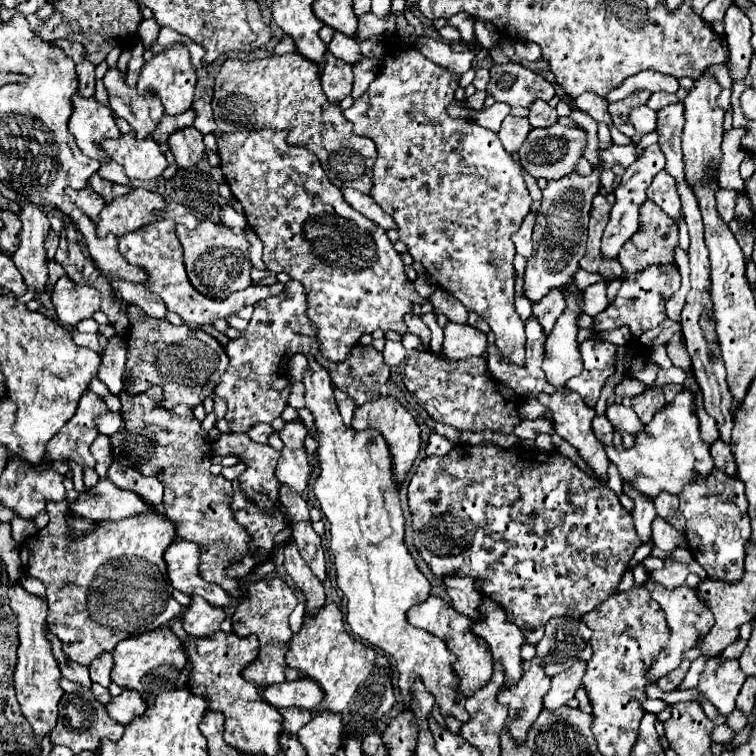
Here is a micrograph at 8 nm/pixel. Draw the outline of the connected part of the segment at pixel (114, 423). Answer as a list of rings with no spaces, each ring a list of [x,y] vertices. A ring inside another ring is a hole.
[[[106,413],[106,415],[102,415],[100,419],[96,419],[96,425],[98,425],[98,431],[100,431],[100,433],[104,433],[104,435],[114,435],[116,431],[120,431],[122,419],[116,417],[116,413]]]

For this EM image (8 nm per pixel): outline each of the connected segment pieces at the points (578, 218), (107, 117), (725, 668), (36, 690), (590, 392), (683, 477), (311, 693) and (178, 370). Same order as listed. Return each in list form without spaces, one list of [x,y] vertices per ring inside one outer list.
[[[614,145],[610,149],[600,151],[600,165],[592,169],[590,175],[582,177],[576,173],[576,185],[572,177],[566,177],[564,181],[548,181],[546,189],[542,191],[542,207],[536,217],[534,225],[534,255],[526,263],[524,273],[524,289],[526,297],[532,301],[542,299],[552,287],[566,285],[574,273],[578,271],[578,261],[584,257],[586,251],[586,233],[588,233],[588,213],[592,209],[592,199],[600,191],[600,173],[602,169],[612,169],[614,165],[630,167],[636,161],[636,147],[620,147]]]
[[[74,93],[72,97],[72,117],[70,117],[70,133],[76,137],[78,147],[84,155],[102,161],[106,153],[98,147],[102,139],[118,137],[120,129],[114,123],[114,113],[108,105],[96,101],[96,97],[80,97]]]
[[[712,657],[700,675],[698,689],[704,693],[706,699],[710,699],[716,709],[722,715],[732,713],[736,707],[736,697],[740,693],[740,687],[744,683],[744,673],[740,673],[738,659],[724,659],[724,657]]]
[[[20,583],[8,585],[6,591],[10,599],[12,611],[18,615],[18,665],[14,671],[14,685],[16,685],[16,697],[22,707],[22,713],[32,723],[32,729],[36,733],[36,739],[40,741],[48,731],[54,729],[58,719],[58,701],[64,695],[64,689],[60,687],[60,667],[56,657],[52,655],[52,643],[46,637],[46,619],[48,619],[48,603],[46,597],[38,597],[28,593]]]
[[[586,339],[580,343],[580,353],[584,359],[584,371],[568,381],[568,389],[576,391],[586,405],[594,407],[604,381],[614,375],[616,345],[600,339]]]
[[[682,389],[676,399],[664,405],[656,417],[644,427],[646,435],[636,435],[636,445],[626,451],[617,451],[615,447],[605,447],[608,459],[616,463],[624,481],[632,483],[634,489],[648,497],[656,497],[660,491],[678,495],[686,483],[692,481],[692,471],[708,475],[714,469],[710,455],[710,443],[700,437],[698,427],[698,407],[696,393]]]
[[[306,677],[280,683],[280,685],[270,685],[262,691],[262,697],[274,705],[276,709],[282,707],[300,707],[300,709],[316,709],[322,701],[322,691],[316,685],[316,681],[308,681]]]
[[[128,305],[126,315],[130,319],[130,331],[124,377],[132,377],[132,387],[128,387],[128,393],[142,393],[152,385],[160,385],[164,389],[162,405],[166,409],[180,403],[196,407],[212,395],[212,389],[216,389],[220,375],[228,367],[224,347],[212,335],[188,325],[176,327],[168,321],[152,319],[136,305]]]

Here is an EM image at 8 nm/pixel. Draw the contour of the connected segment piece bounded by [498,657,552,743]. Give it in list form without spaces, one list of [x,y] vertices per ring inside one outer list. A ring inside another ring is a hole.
[[[534,657],[530,661],[524,661],[522,679],[498,693],[498,701],[510,707],[506,729],[516,741],[522,743],[526,739],[526,731],[536,721],[542,709],[542,699],[550,689],[550,681],[552,677],[548,677],[544,669],[540,669],[540,661],[536,661]]]

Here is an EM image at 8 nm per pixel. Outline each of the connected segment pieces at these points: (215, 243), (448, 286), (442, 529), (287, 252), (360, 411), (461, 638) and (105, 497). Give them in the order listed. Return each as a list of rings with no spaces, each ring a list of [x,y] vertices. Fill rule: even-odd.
[[[202,221],[192,231],[184,229],[184,225],[178,225],[176,233],[184,247],[184,263],[188,279],[200,293],[214,299],[224,299],[230,293],[252,285],[250,243],[246,241],[244,235],[236,235],[226,225],[216,225],[212,221]]]
[[[390,9],[388,17],[376,17],[374,13],[366,13],[366,15],[360,15],[358,17],[358,29],[356,29],[356,37],[352,37],[356,43],[362,43],[366,39],[370,39],[372,35],[378,35],[378,37],[386,37],[390,41],[384,57],[382,57],[382,69],[378,69],[378,75],[376,79],[370,83],[368,91],[364,95],[360,95],[358,99],[354,99],[352,107],[348,107],[344,111],[344,117],[354,125],[354,133],[356,135],[366,135],[370,137],[374,143],[376,143],[376,149],[378,149],[378,159],[376,159],[376,165],[374,165],[374,171],[372,171],[372,199],[386,211],[394,217],[396,221],[396,229],[398,229],[398,235],[402,235],[402,241],[406,243],[408,247],[408,253],[420,261],[426,269],[426,273],[430,277],[436,277],[436,283],[448,291],[450,295],[454,295],[458,301],[462,301],[468,309],[480,313],[490,329],[494,331],[496,335],[496,345],[500,347],[502,355],[512,359],[516,365],[524,365],[524,349],[526,349],[526,335],[524,335],[524,323],[522,319],[518,317],[516,309],[514,309],[514,281],[516,281],[516,269],[514,269],[514,255],[516,255],[516,247],[512,245],[512,233],[516,233],[516,229],[522,225],[522,219],[526,217],[526,213],[530,211],[532,207],[532,197],[524,185],[524,179],[522,179],[522,171],[520,167],[512,161],[512,157],[508,155],[508,151],[502,147],[502,141],[500,137],[478,125],[476,121],[472,119],[458,119],[458,117],[450,117],[448,115],[448,105],[454,101],[454,91],[458,89],[458,83],[460,83],[460,75],[454,75],[450,73],[446,67],[442,65],[436,65],[432,63],[430,59],[426,59],[420,51],[418,53],[402,53],[406,49],[406,45],[402,41],[396,41],[396,35],[398,35],[398,29],[396,29],[396,13]]]
[[[460,443],[446,457],[426,457],[416,467],[408,485],[408,503],[412,511],[412,523],[414,523],[414,545],[418,547],[422,559],[430,565],[430,569],[438,577],[444,577],[448,573],[462,573],[472,579],[480,579],[482,591],[506,609],[508,619],[522,629],[526,643],[532,643],[532,645],[540,641],[546,621],[550,621],[552,617],[566,615],[568,607],[574,607],[578,603],[578,617],[582,617],[584,613],[596,609],[596,605],[606,601],[612,593],[616,593],[622,581],[624,569],[628,567],[628,561],[632,559],[636,547],[642,545],[640,537],[636,537],[636,529],[632,529],[632,515],[622,507],[618,495],[604,481],[596,481],[596,477],[588,477],[588,473],[580,471],[568,457],[560,455],[558,451],[538,451],[538,449],[526,449],[522,445],[514,449],[500,449],[494,445],[470,447]]]
[[[262,129],[262,131],[252,131],[252,133],[224,133],[222,137],[218,137],[218,147],[220,147],[220,167],[224,171],[224,177],[232,189],[232,193],[236,195],[236,199],[242,203],[242,209],[244,209],[244,215],[248,219],[248,225],[250,229],[260,237],[260,241],[264,243],[264,255],[262,255],[262,261],[266,263],[268,271],[274,271],[274,273],[288,273],[294,281],[300,281],[306,289],[306,295],[308,295],[308,317],[314,321],[316,325],[316,333],[318,333],[318,341],[320,341],[320,349],[322,349],[322,355],[332,359],[332,361],[342,361],[346,357],[346,353],[358,343],[360,335],[364,333],[374,333],[376,329],[382,329],[382,331],[396,331],[400,335],[406,333],[406,323],[404,323],[404,315],[412,311],[412,305],[414,303],[420,303],[420,295],[414,291],[414,285],[412,281],[406,277],[404,273],[404,263],[400,259],[400,255],[394,251],[390,239],[386,237],[386,233],[376,225],[372,223],[370,219],[366,219],[364,215],[360,215],[358,211],[354,211],[342,197],[342,191],[336,189],[328,177],[324,175],[322,171],[322,165],[320,161],[316,159],[316,155],[304,147],[298,147],[298,145],[288,145],[286,143],[286,137],[288,137],[288,131],[274,131],[274,129]]]
[[[378,397],[376,401],[370,401],[370,403],[364,403],[362,407],[356,407],[354,411],[354,419],[352,419],[352,427],[362,431],[362,429],[368,429],[368,427],[376,427],[380,429],[380,433],[386,437],[388,445],[390,445],[390,451],[392,451],[392,457],[394,457],[394,477],[398,483],[404,481],[404,475],[410,471],[410,467],[414,465],[414,459],[418,457],[418,451],[420,451],[420,425],[418,425],[418,419],[416,415],[412,415],[398,399],[394,397]]]
[[[430,595],[424,603],[414,605],[408,611],[408,621],[414,627],[422,627],[428,633],[434,633],[436,637],[440,637],[448,645],[448,649],[456,655],[454,671],[460,677],[460,691],[466,697],[472,697],[472,693],[476,693],[476,689],[482,689],[490,681],[490,677],[492,677],[492,663],[494,661],[492,661],[492,655],[488,653],[488,645],[470,631],[470,627],[474,623],[470,617],[464,617],[464,615],[456,613],[456,609],[452,609],[452,605],[448,605],[440,597]]]
[[[100,479],[96,487],[82,493],[72,505],[72,521],[68,521],[76,535],[86,533],[98,521],[118,521],[124,517],[140,515],[148,511],[148,505],[136,497],[136,493],[128,493],[128,489],[116,489],[112,481]]]

